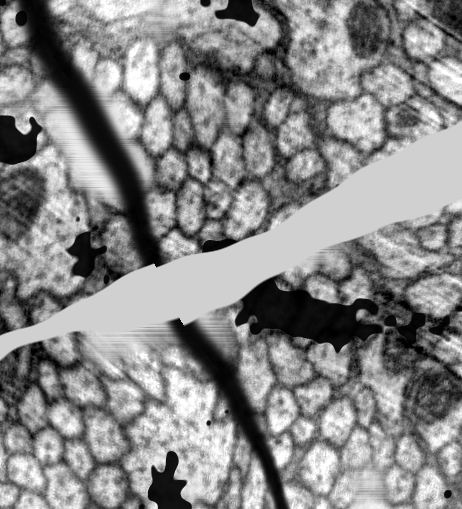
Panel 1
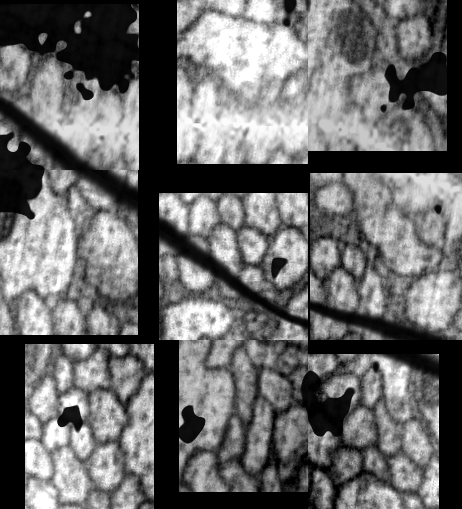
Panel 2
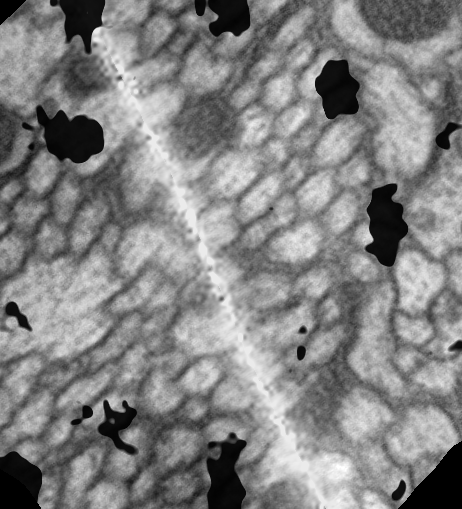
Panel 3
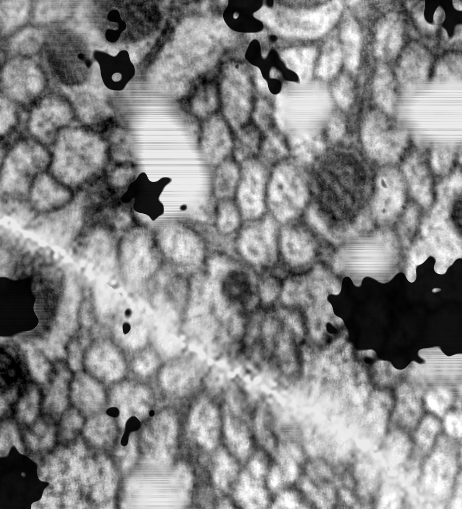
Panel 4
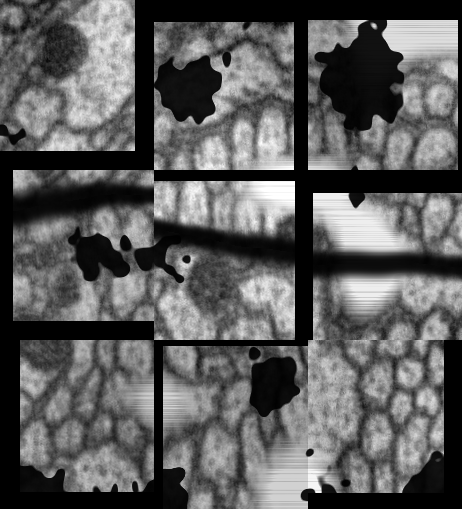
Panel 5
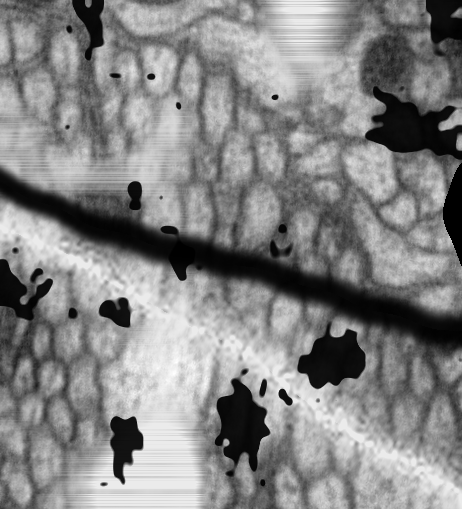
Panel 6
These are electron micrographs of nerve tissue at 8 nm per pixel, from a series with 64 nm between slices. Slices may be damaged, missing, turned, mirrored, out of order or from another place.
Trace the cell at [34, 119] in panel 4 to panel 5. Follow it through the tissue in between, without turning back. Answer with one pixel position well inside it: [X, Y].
[34, 111]

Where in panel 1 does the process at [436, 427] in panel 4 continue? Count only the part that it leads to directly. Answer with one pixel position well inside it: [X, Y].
[79, 458]

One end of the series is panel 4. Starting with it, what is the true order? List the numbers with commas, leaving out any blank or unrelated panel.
4, 6, 3, 1, 2, 5

